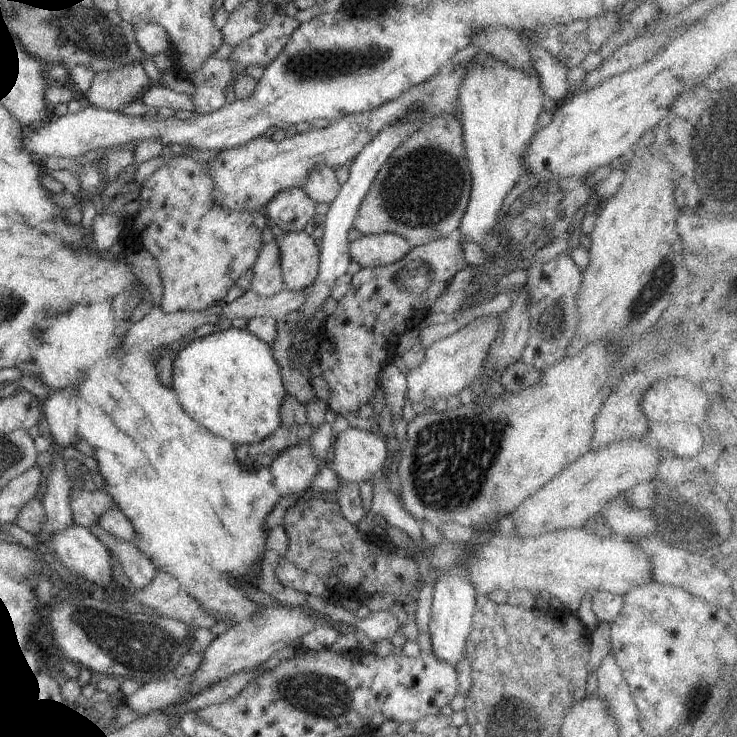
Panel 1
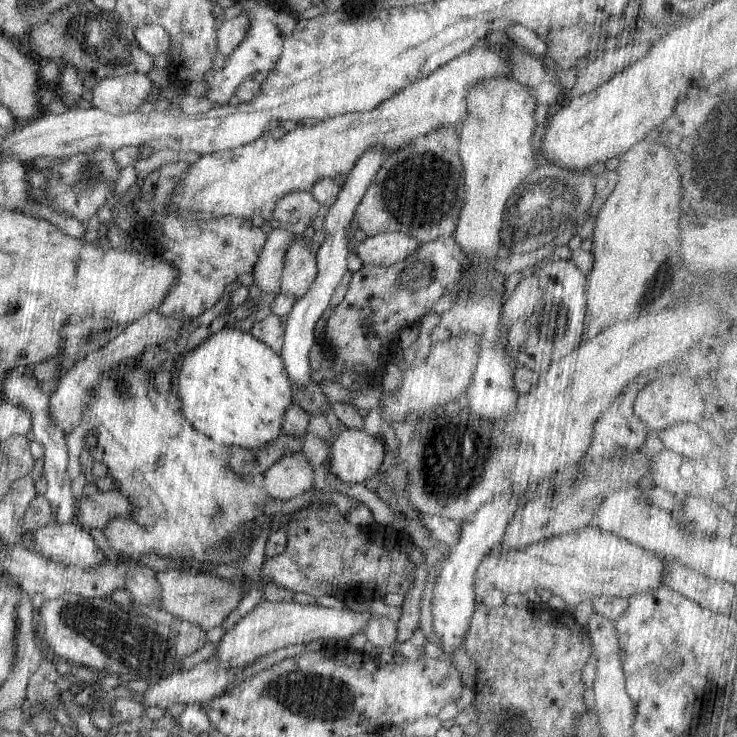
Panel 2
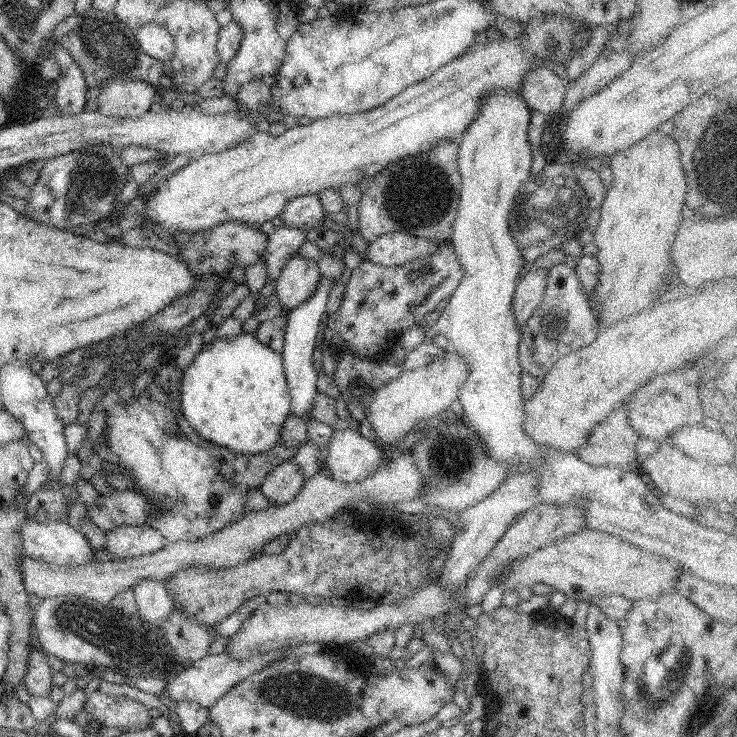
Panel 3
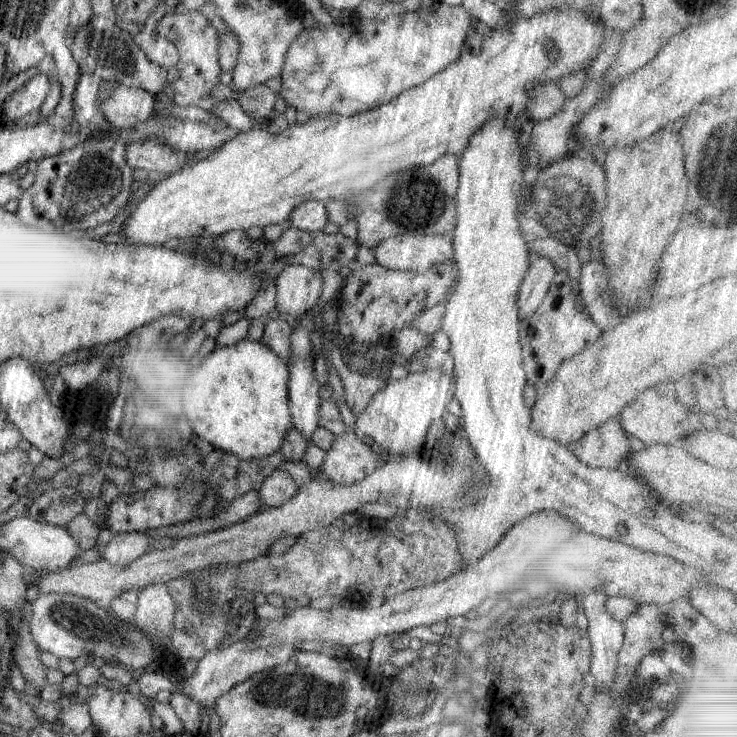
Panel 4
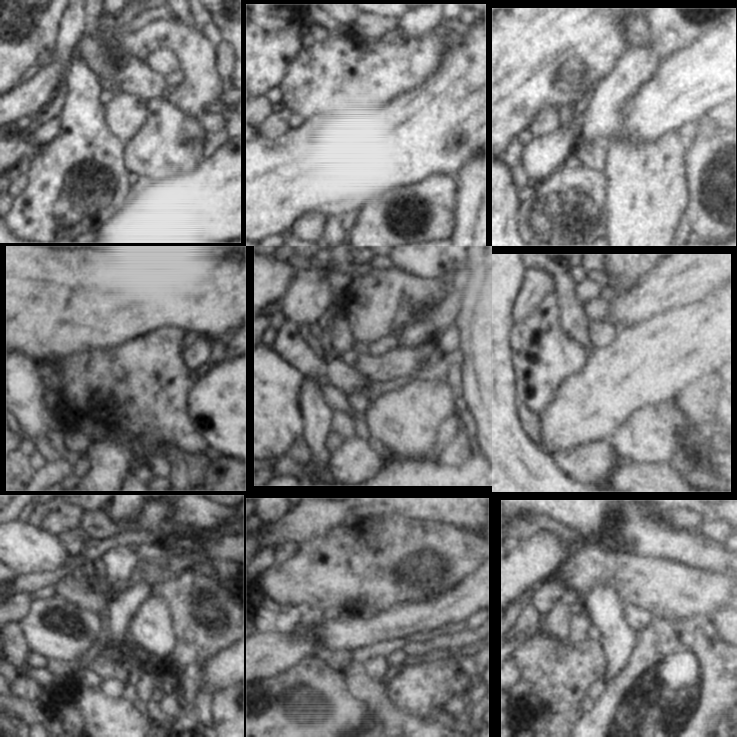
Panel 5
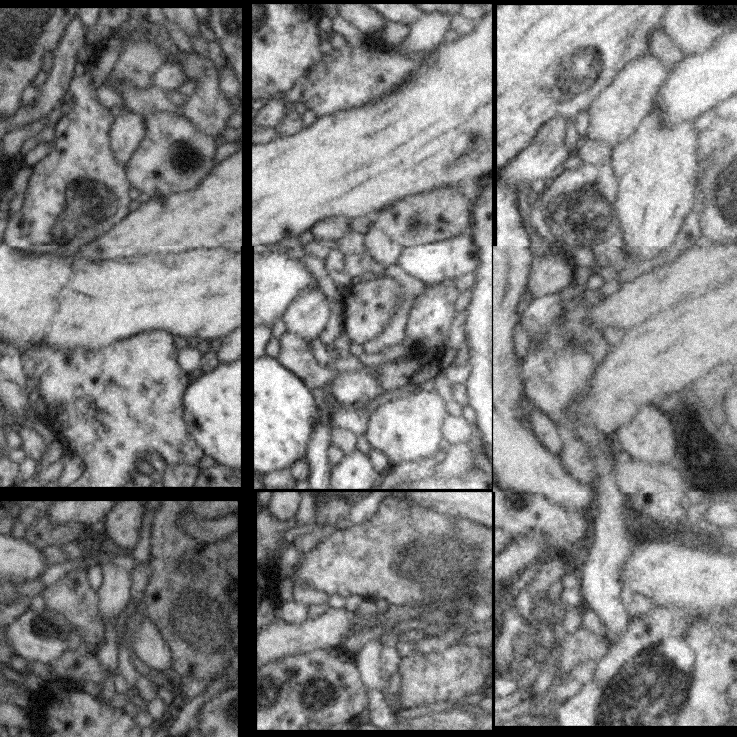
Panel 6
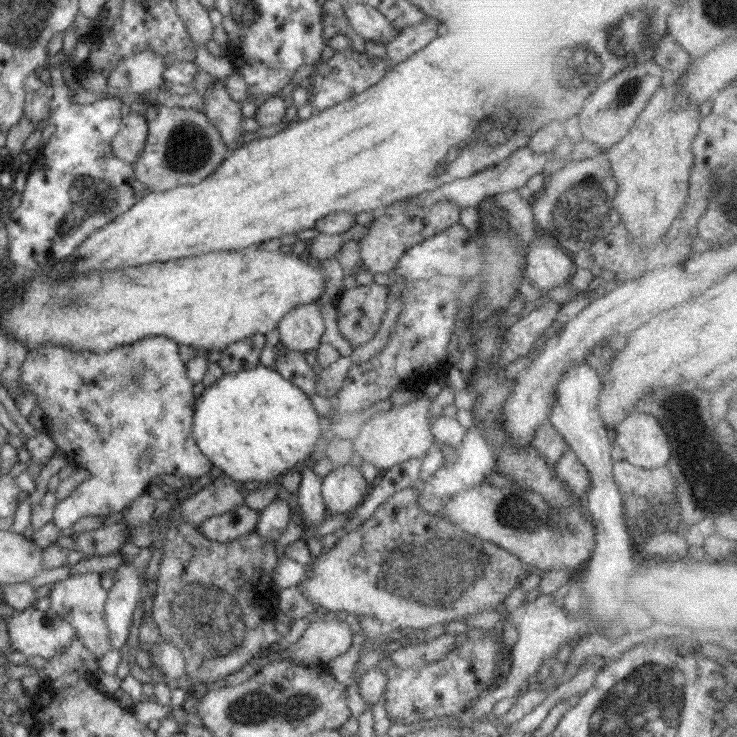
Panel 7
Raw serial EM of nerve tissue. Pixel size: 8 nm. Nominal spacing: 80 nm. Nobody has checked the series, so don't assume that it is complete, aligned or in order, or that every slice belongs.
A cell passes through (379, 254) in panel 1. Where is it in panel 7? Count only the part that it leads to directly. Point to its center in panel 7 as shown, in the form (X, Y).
(454, 252)

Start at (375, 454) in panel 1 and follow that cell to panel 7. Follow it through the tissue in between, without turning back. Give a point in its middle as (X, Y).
(344, 489)

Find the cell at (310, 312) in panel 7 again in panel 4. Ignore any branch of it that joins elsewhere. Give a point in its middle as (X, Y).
(298, 289)

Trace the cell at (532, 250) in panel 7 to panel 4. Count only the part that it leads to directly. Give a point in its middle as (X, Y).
(541, 271)

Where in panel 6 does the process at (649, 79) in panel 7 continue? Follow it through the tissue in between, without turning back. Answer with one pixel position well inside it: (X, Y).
(613, 117)

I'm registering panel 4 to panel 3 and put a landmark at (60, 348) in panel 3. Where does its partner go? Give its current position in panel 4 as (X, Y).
(60, 348)

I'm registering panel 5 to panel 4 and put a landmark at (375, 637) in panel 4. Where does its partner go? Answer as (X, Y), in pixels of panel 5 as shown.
(372, 643)

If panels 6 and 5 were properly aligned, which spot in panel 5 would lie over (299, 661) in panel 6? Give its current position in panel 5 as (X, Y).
(285, 675)

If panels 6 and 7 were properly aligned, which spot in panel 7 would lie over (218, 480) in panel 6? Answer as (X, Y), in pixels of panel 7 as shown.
(223, 485)

